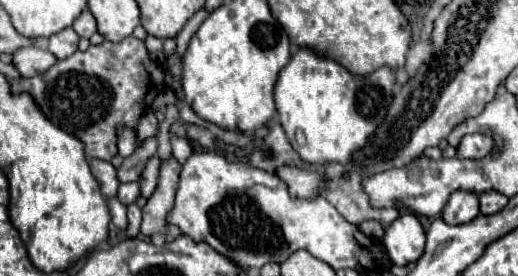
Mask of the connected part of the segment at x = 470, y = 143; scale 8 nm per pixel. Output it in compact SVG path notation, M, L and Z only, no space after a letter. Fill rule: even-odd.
M466 134L458 146L458 158L484 158L494 150L494 140L486 134Z

